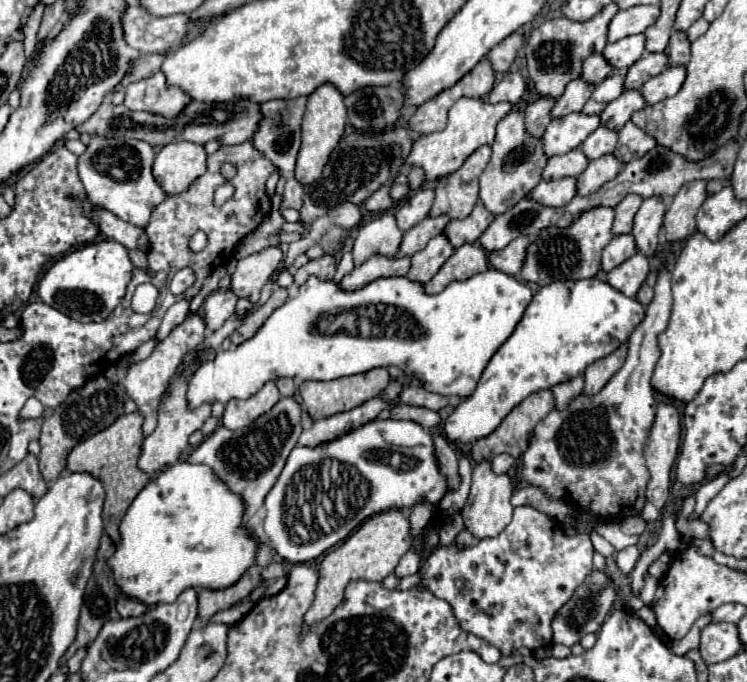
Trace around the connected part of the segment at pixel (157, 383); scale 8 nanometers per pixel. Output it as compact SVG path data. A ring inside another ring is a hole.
M190 314L182 324L178 324L178 326L170 332L170 336L168 336L166 340L162 340L162 342L154 348L154 352L152 352L146 360L142 360L142 362L138 362L138 364L134 364L134 366L128 368L126 378L124 378L122 384L124 384L124 388L126 388L126 394L136 402L138 410L144 414L144 426L142 426L142 428L144 428L144 434L146 434L146 436L156 428L156 412L158 412L160 398L162 398L162 394L166 392L166 384L168 384L170 378L176 374L176 370L178 370L182 358L184 358L188 352L192 352L194 348L198 348L198 346L202 344L202 340L204 340L204 330L206 330L204 320L202 320L198 314Z

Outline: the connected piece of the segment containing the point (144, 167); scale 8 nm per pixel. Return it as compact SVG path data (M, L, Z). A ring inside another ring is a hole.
M94 134L86 146L86 152L78 156L78 176L86 190L88 200L118 218L144 228L150 220L150 212L166 200L166 194L152 176L154 148L136 138L104 138Z

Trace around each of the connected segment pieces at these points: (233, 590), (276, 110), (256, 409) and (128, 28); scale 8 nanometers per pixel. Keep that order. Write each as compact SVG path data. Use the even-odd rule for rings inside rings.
M252 566L242 576L242 580L238 580L234 586L230 586L226 590L198 588L196 590L196 594L198 594L198 620L202 622L202 626L206 626L216 612L226 610L226 608L246 600L250 596L250 592L260 586L260 582L262 582L260 572L256 566Z
M302 96L296 100L270 100L270 102L264 102L260 108L262 108L262 124L260 124L258 132L254 134L252 144L280 170L282 176L286 176L282 208L300 210L304 186L298 184L298 180L294 180L294 164L296 164L298 148L300 148L300 124L302 124L304 108L306 108L306 98Z
M266 382L262 386L260 392L256 392L254 396L246 398L246 400L230 400L226 404L224 416L222 416L222 424L230 430L238 430L244 426L250 426L258 416L262 416L264 412L268 412L276 402L280 400L278 388L274 382Z
M128 6L122 14L124 40L142 54L176 48L186 34L196 32L200 26L198 22L190 22L186 14L156 18L138 6Z

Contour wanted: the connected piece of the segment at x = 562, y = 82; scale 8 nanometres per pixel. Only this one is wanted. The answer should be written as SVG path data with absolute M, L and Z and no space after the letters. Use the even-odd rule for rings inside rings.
M608 4L598 16L586 22L572 22L568 18L546 20L542 26L532 30L526 46L524 58L528 68L528 78L534 84L534 90L540 98L558 98L570 80L576 80L582 74L582 62L590 54L600 54L606 46L606 32L612 16L618 12L616 4Z

